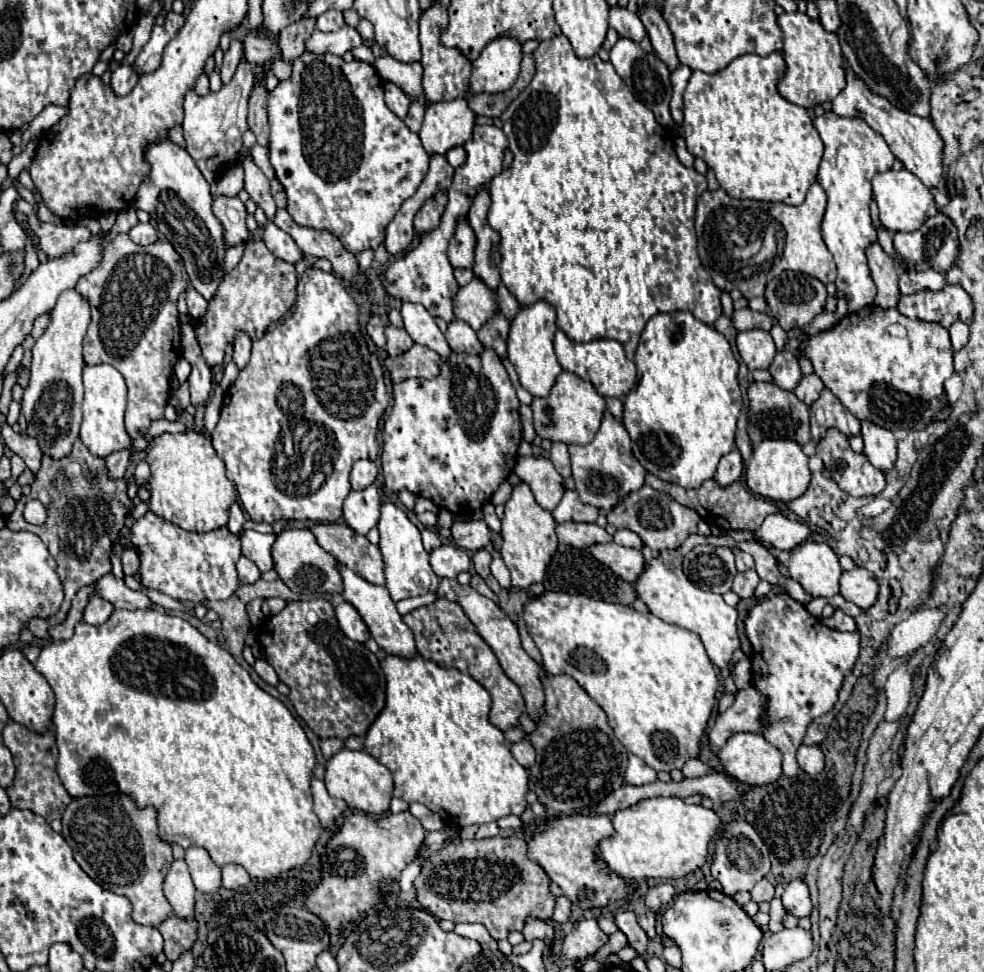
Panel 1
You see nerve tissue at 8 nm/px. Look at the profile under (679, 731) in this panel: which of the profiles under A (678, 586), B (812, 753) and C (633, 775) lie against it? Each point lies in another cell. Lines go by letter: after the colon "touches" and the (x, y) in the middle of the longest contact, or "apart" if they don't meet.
A: touches (687, 630)
B: apart
C: touches (643, 761)

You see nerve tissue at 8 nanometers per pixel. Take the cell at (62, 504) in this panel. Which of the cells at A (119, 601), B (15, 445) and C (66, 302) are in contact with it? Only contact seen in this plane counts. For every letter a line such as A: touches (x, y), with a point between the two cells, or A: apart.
A: touches (102, 576)
B: touches (40, 464)
C: touches (64, 456)

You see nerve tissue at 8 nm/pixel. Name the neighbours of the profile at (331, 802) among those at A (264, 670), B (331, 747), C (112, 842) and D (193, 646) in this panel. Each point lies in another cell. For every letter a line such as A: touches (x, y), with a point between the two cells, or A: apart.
A: apart
B: apart
C: apart
D: touches (312, 803)

